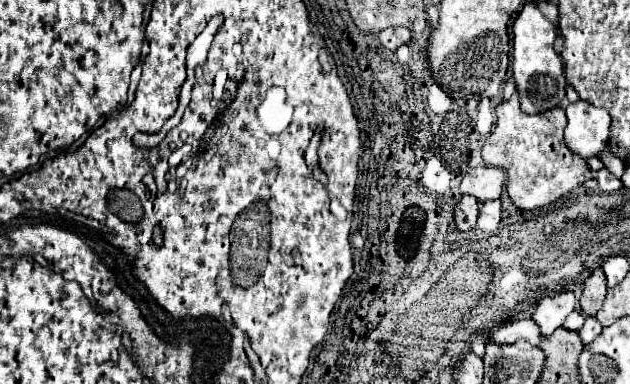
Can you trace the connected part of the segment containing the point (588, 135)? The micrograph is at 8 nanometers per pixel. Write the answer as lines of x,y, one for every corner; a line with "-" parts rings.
578,100
566,106
566,144
580,158
592,158
606,150
610,138
610,114
590,102

